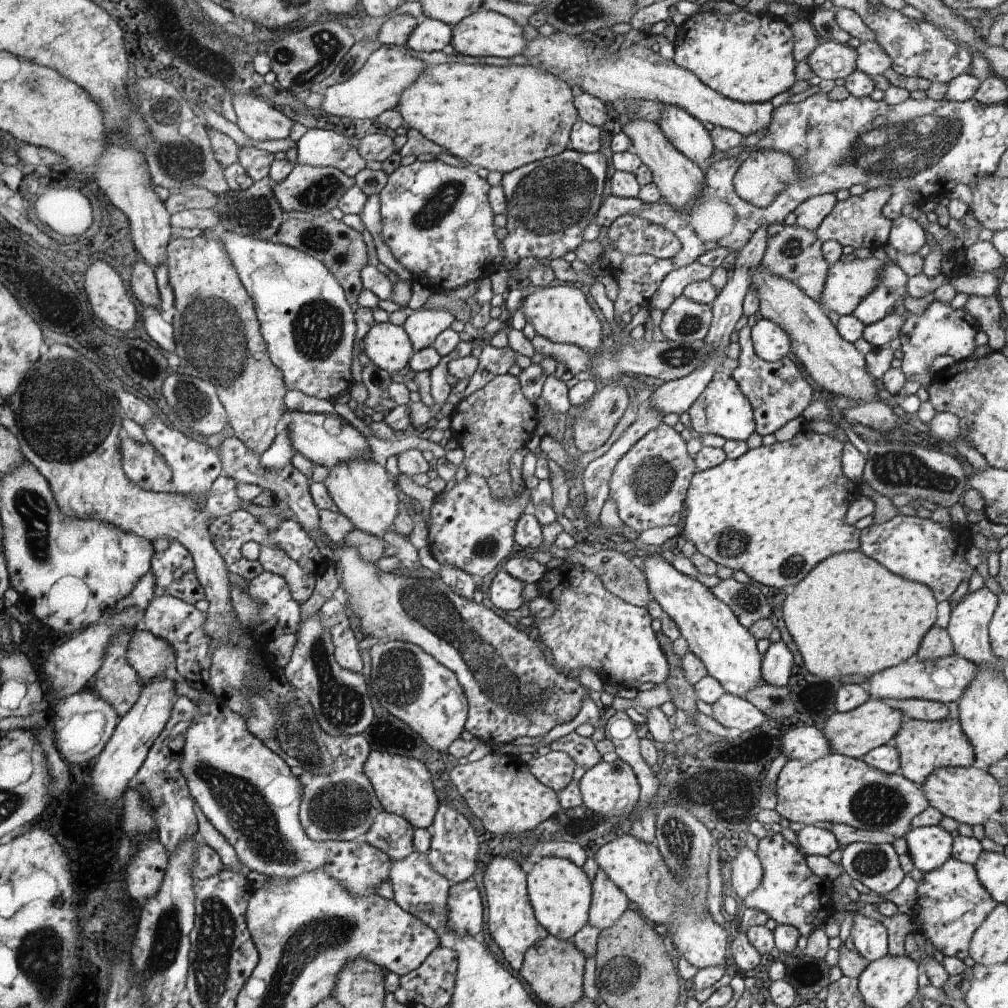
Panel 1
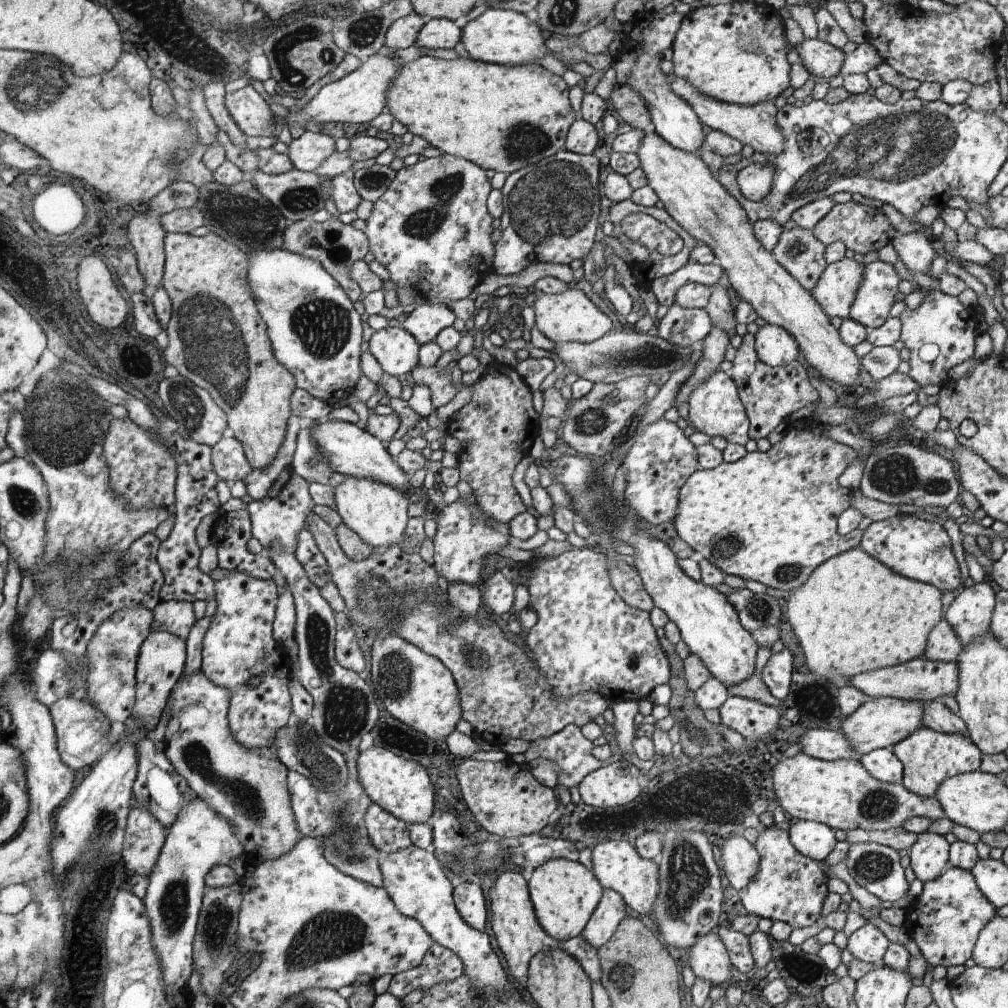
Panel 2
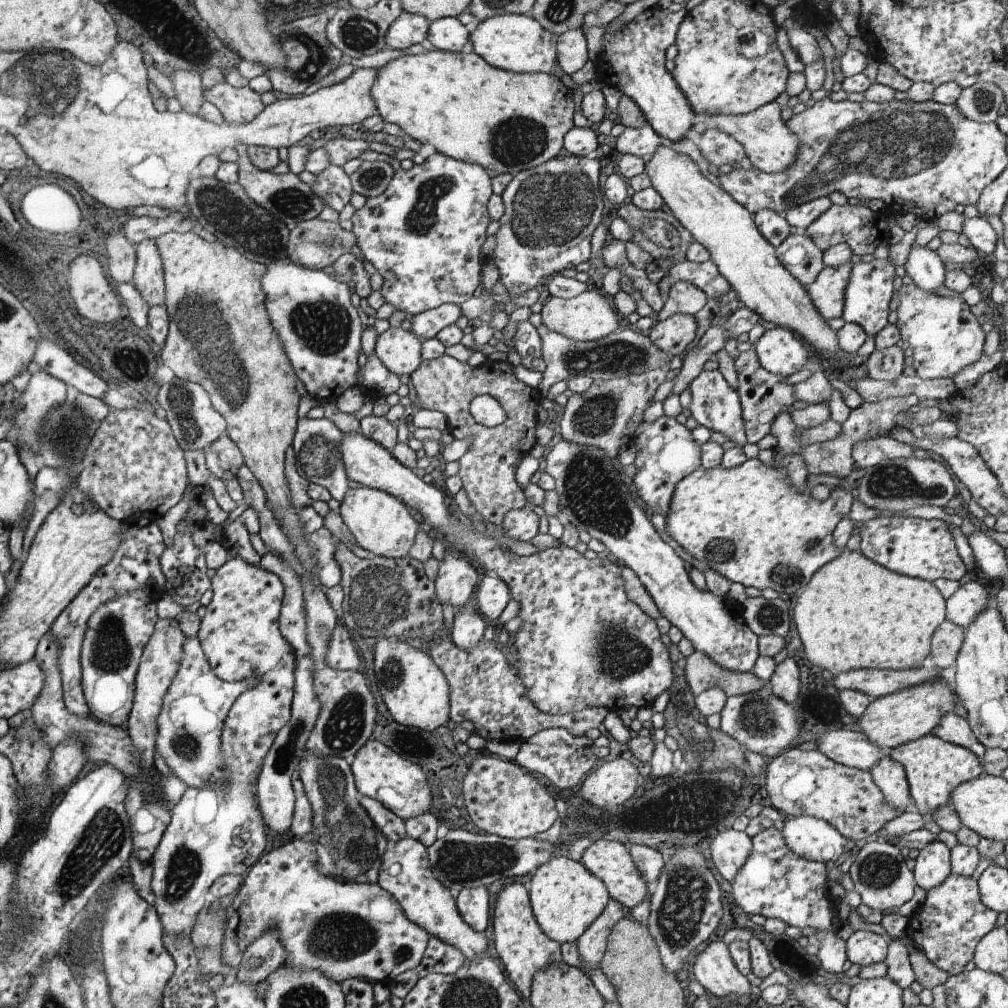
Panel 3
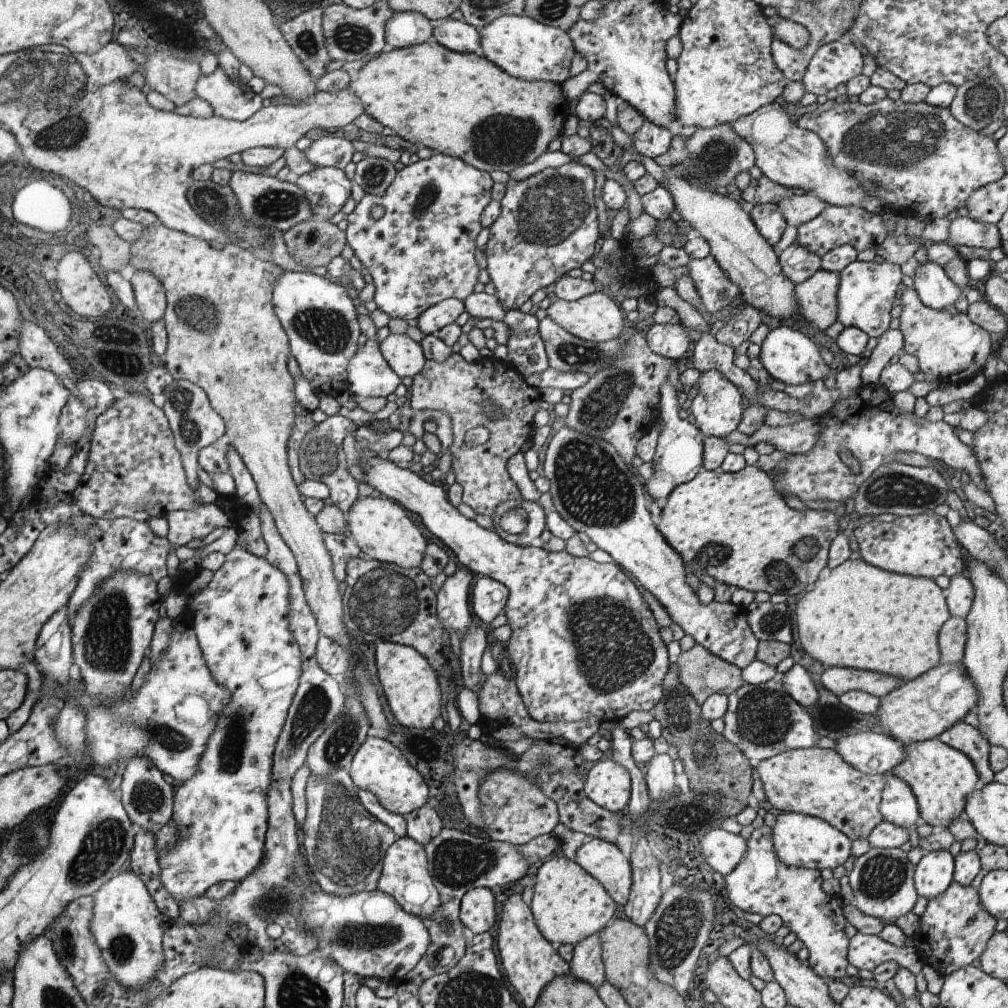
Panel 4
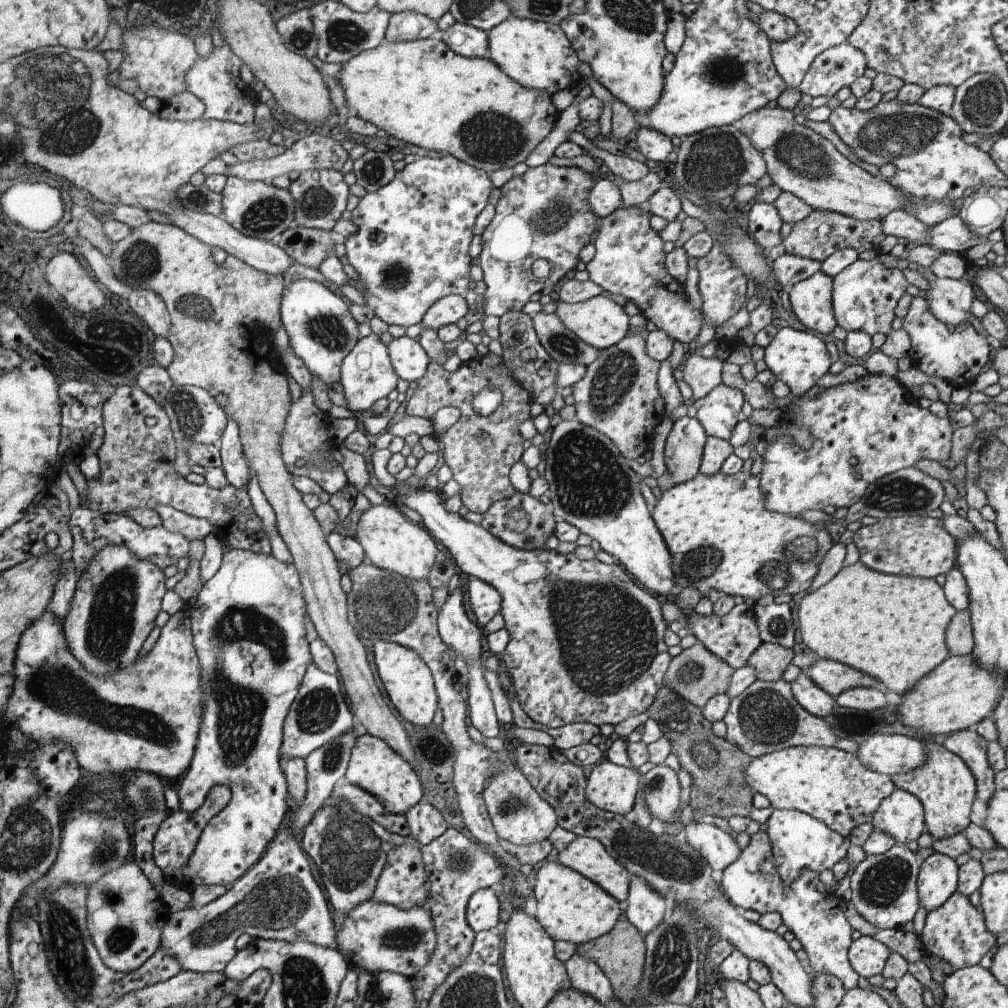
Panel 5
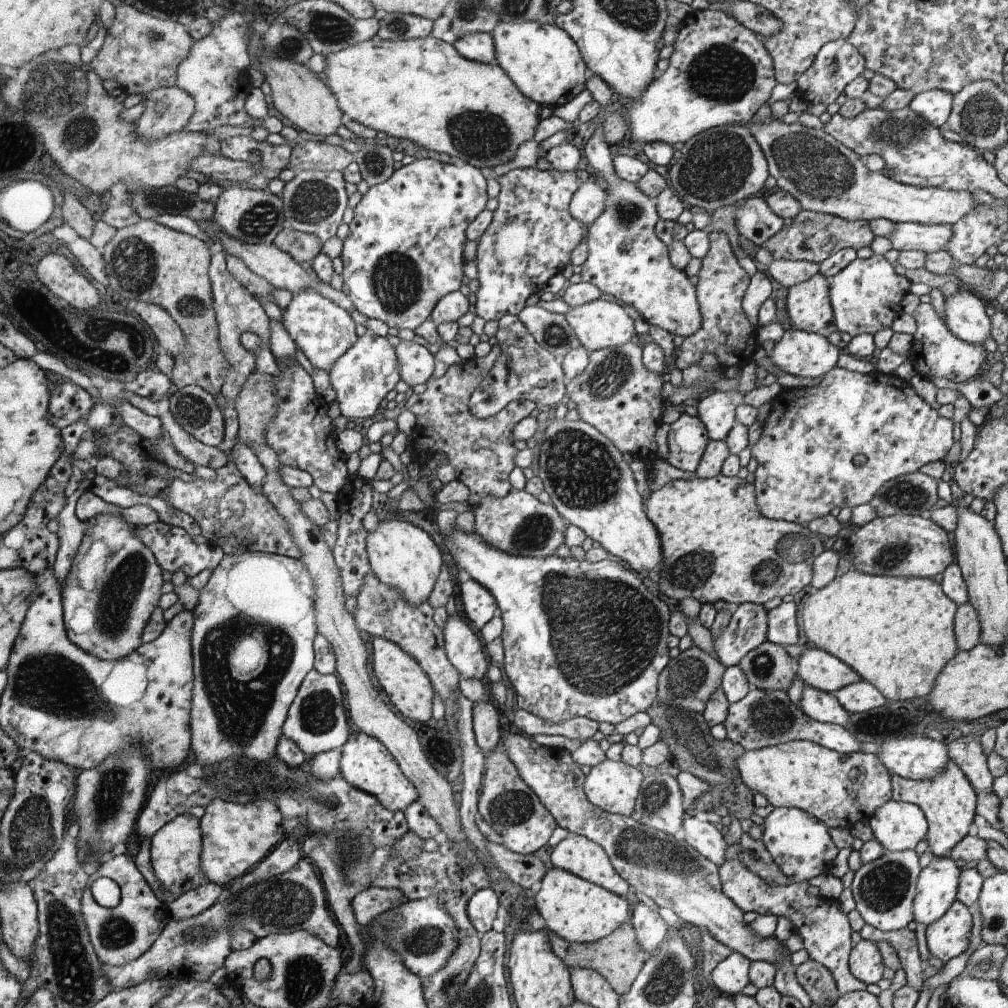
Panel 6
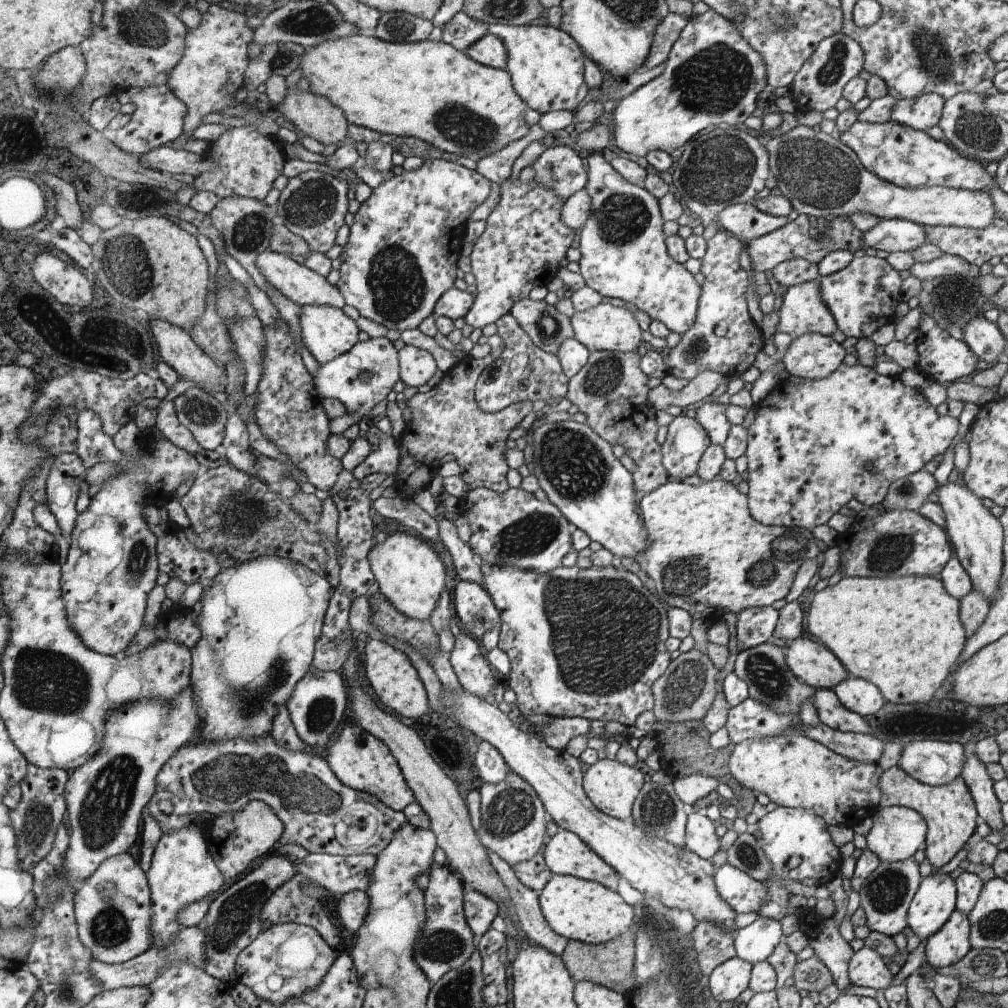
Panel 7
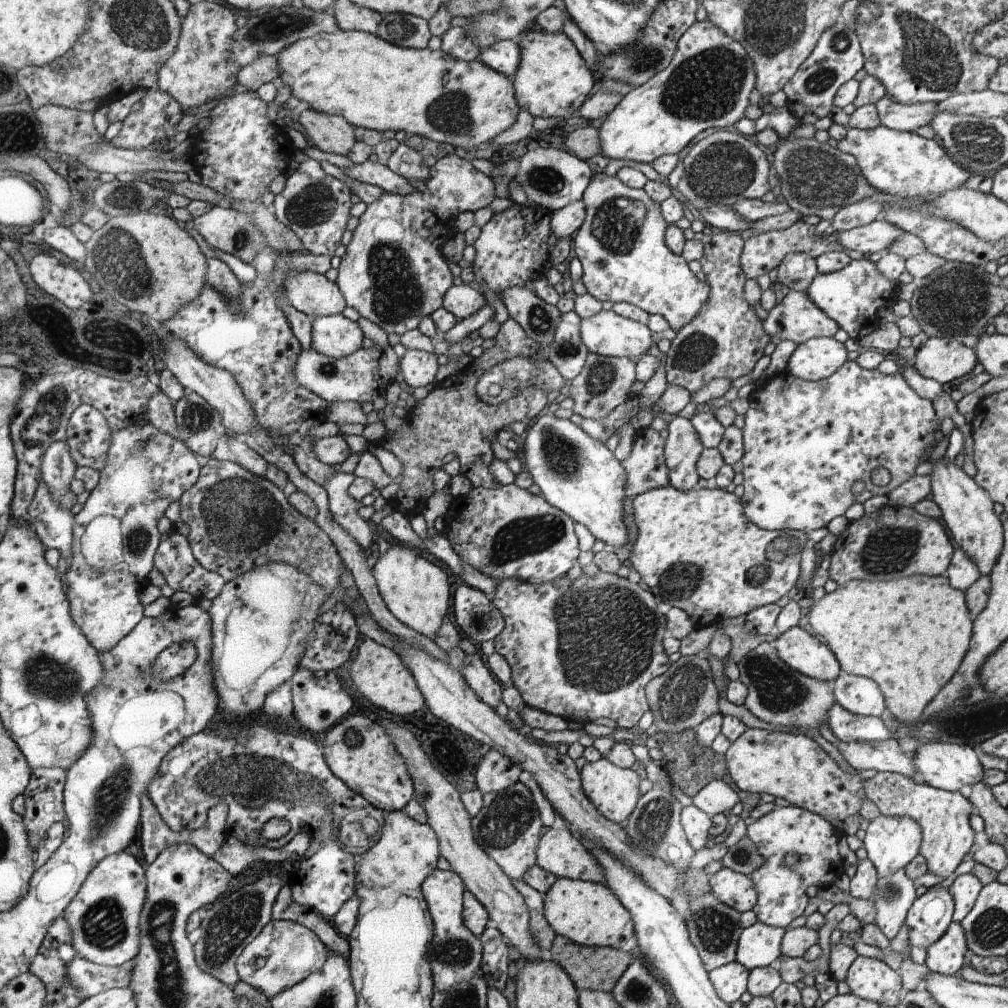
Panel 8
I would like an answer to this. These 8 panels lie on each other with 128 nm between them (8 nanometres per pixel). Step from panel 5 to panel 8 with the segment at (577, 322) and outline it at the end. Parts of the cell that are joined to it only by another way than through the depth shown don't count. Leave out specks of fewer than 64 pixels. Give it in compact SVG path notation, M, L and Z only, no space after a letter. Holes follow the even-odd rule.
M613 309L582 318L581 339L590 353L600 356L634 358L648 353L652 346L652 332L646 324L620 316Z

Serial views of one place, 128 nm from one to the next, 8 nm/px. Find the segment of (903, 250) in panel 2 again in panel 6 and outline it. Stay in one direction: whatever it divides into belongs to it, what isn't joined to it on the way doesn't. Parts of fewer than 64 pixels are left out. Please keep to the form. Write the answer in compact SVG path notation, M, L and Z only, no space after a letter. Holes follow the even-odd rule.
M966 286L958 288L946 302L947 328L961 340L983 347L991 337L991 318L985 310L985 302Z

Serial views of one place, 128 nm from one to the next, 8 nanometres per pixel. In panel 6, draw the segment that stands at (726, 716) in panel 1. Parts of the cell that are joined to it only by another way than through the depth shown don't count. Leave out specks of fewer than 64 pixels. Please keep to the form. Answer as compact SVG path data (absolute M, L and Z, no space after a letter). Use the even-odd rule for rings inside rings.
M750 688L745 698L729 704L729 712L724 724L728 731L728 739L740 744L745 751L762 749L797 739L811 741L843 754L862 751L862 743L855 739L852 732L833 723L822 723L810 719L802 710L796 708L786 693L779 691L758 691Z

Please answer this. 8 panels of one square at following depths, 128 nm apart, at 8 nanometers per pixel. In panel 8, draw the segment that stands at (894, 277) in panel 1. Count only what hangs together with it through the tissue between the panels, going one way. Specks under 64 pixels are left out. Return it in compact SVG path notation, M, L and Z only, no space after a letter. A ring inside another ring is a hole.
M869 259L851 260L851 263L846 265L842 270L831 273L818 273L818 276L814 277L814 280L810 283L810 286L805 290L806 294L810 296L810 300L834 319L838 323L839 328L845 330L850 338L859 340L864 335L870 333L871 326L878 326L878 310L880 308L890 306L897 296L897 283L888 280L886 276L882 276L882 272L878 270L876 263Z

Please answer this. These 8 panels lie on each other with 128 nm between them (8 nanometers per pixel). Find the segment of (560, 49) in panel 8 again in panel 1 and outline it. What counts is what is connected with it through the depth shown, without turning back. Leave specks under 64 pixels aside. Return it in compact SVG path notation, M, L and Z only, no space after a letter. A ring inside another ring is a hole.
M480 9L466 16L460 23L453 25L452 47L459 53L466 56L502 56L502 58L512 58L512 56L522 55L524 48L528 46L528 41L524 38L524 27L507 18L500 13Z

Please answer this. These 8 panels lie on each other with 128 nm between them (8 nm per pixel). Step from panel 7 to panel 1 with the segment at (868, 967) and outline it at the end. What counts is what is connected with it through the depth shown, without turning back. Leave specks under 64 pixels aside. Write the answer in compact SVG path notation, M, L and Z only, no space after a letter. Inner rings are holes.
M854 914L849 944L866 961L872 963L888 954L888 934L876 920Z

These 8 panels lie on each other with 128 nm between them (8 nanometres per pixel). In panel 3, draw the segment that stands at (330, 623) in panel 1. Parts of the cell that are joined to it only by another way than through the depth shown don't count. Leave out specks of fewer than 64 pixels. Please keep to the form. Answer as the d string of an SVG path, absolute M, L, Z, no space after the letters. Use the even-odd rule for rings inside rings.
M338 622L334 632L332 632L328 652L326 652L326 664L328 666L332 666L334 670L363 672L365 662L358 656L351 638L350 630L342 622Z

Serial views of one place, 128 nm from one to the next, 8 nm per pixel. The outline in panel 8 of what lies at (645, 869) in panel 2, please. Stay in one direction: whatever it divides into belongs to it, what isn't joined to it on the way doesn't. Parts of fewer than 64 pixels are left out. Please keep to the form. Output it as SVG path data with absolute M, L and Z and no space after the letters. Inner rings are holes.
M566 828L547 829L538 844L537 864L557 878L608 884L598 860L584 842Z

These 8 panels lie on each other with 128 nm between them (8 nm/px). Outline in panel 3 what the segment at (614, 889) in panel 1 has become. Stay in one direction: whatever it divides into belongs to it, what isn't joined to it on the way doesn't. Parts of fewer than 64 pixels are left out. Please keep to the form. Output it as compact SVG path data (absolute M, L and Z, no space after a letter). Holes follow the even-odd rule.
M612 898L605 912L587 929L585 935L581 936L575 944L579 958L584 963L582 971L594 970L601 967L601 962L608 951L608 939L610 932L623 918L624 912L620 904Z

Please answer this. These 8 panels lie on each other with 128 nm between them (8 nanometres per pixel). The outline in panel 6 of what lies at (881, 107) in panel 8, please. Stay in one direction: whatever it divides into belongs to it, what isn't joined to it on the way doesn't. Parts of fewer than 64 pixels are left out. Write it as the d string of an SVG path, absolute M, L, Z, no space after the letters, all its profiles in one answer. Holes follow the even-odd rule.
M933 89L916 93L908 109L935 128L946 125L953 104L953 96L947 91Z

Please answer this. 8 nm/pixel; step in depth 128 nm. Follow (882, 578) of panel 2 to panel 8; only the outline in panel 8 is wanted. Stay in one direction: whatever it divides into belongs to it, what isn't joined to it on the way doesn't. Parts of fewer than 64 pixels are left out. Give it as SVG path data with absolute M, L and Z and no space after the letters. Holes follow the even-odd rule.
M914 575L892 581L850 580L814 603L809 624L813 634L828 642L841 670L874 680L889 712L908 726L920 722L925 706L958 672L970 648L973 632L965 592L952 588L945 575Z

